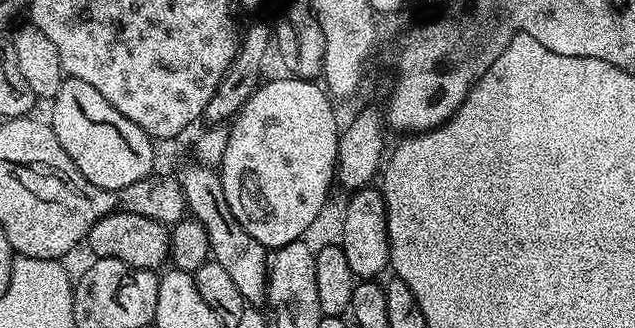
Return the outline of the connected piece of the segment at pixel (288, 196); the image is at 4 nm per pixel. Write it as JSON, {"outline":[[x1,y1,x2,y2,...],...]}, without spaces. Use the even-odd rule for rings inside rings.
{"outline":[[281,75,275,81,259,84,257,91,244,103,229,126,228,147,224,147,224,159,220,176,224,187,224,199,232,207,232,215,268,251,284,247,299,240,310,229,310,224,322,213,330,184,336,181,338,167,338,134,340,121,334,114,331,94,317,80,302,80,291,75]]}

